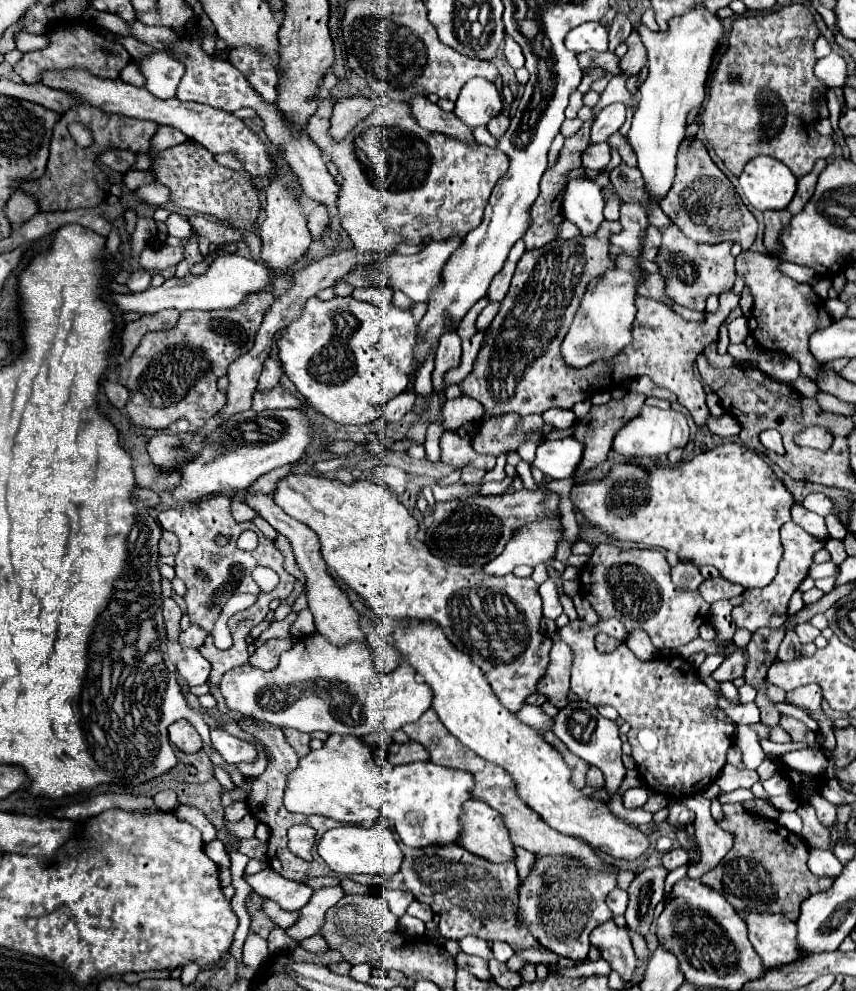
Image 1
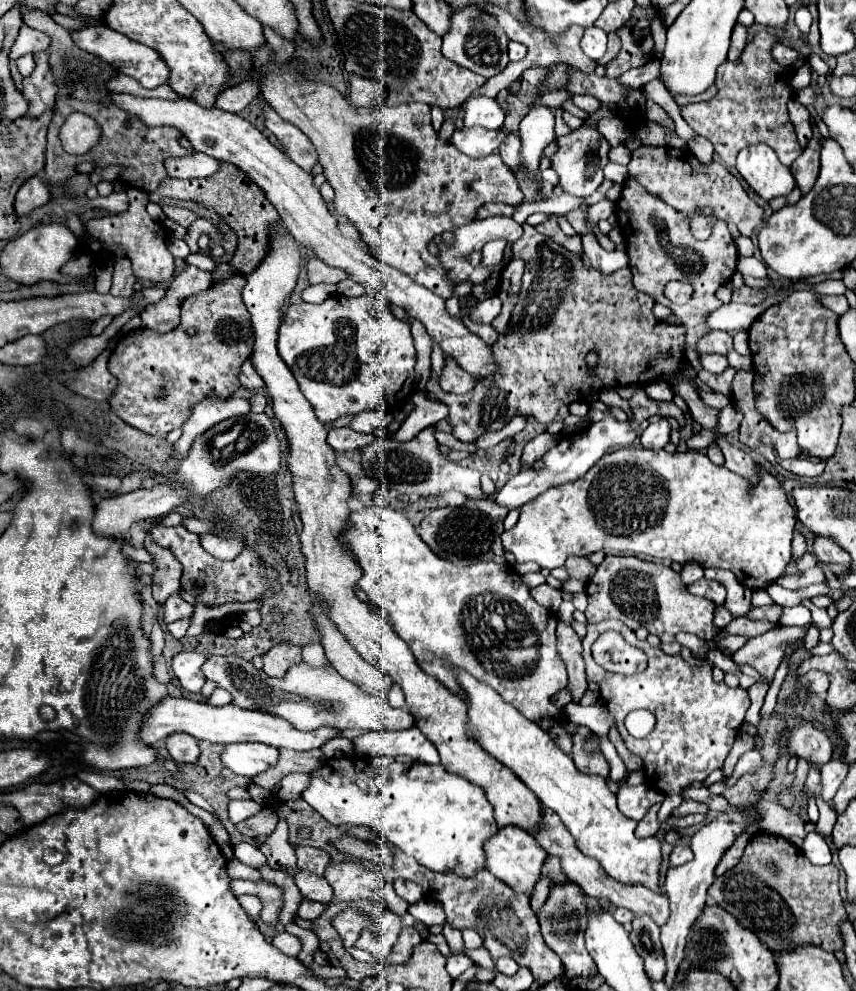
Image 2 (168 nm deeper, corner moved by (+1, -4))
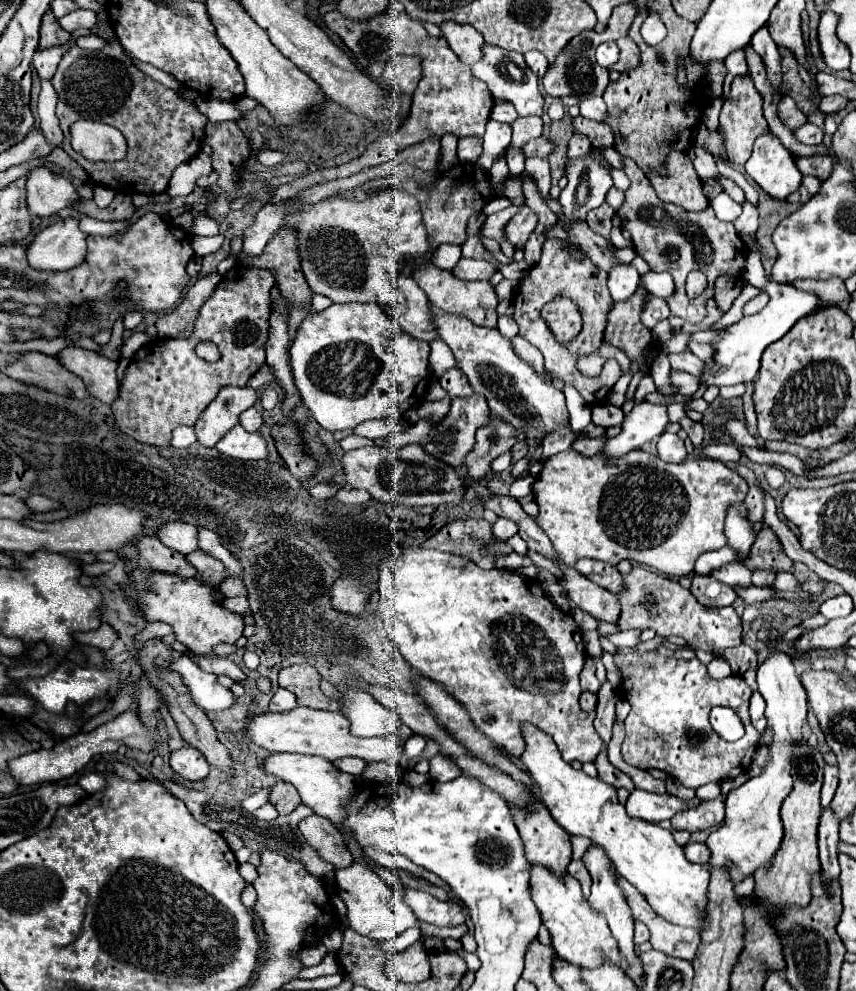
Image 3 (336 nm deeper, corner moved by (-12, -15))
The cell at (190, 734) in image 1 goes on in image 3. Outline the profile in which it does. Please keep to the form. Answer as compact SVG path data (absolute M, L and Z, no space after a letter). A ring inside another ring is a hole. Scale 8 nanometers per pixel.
M182 746L182 748L174 750L170 754L170 766L174 768L176 774L180 774L182 778L186 778L190 782L204 780L210 770L210 764L202 756L202 752L198 752L192 746Z

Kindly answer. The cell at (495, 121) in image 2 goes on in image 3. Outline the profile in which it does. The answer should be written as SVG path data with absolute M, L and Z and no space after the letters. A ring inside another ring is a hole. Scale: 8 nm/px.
M488 120L486 124L486 132L484 132L484 152L478 158L480 168L484 168L486 172L490 170L492 162L504 154L504 150L510 146L510 138L512 138L512 128L510 124L502 124L496 120Z

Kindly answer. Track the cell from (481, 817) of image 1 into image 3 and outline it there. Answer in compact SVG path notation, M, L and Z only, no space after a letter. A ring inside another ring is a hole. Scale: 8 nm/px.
M530 864L530 896L540 910L542 922L552 934L552 946L564 960L574 966L594 968L602 958L610 958L614 964L620 964L622 970L626 968L626 964L622 964L622 956L618 956L618 948L614 948L614 940L610 940L608 924L602 920L602 916L596 916L588 900L582 898L576 878L570 874L554 876L542 864Z

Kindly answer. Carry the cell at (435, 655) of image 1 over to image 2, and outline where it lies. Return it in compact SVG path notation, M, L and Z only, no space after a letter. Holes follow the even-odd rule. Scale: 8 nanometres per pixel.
M461 671L457 679L467 693L469 729L473 729L479 743L495 759L513 769L513 773L537 795L537 799L561 817L563 825L577 839L579 849L599 859L613 879L643 885L653 893L663 893L659 885L659 869L663 861L661 841L657 837L635 837L637 821L625 817L617 809L615 793L609 791L605 779L579 773L571 755L563 753L537 723L523 717L513 705L505 703L489 685L473 679L465 671Z

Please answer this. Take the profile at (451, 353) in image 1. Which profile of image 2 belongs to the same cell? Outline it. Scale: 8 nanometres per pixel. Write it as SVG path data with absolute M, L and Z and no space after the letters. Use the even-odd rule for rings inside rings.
M445 361L445 369L441 373L439 385L441 385L441 389L445 389L449 393L461 395L461 393L467 393L473 389L475 379L469 373L465 373L461 367L457 367L455 361Z

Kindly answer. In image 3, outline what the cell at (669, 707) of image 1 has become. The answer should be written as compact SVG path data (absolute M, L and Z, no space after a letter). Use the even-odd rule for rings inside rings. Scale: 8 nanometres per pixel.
M618 648L614 652L614 662L620 668L622 676L622 686L620 686L620 696L632 706L624 726L626 726L626 738L622 744L622 758L636 766L636 768L658 768L666 772L670 778L678 780L686 788L700 788L702 784L708 782L722 782L728 778L734 778L748 766L748 754L754 754L758 746L758 732L750 724L750 698L752 690L750 686L742 680L742 676L728 676L724 680L712 680L706 676L706 666L700 664L698 658L692 660L678 660L678 658L668 658L662 656L656 650L640 652L636 648ZM716 706L730 706L742 720L746 734L738 742L726 742L714 734L710 728L708 716L710 710Z

